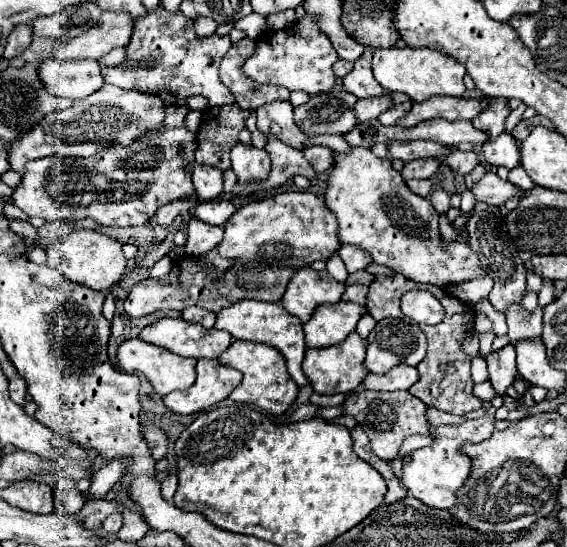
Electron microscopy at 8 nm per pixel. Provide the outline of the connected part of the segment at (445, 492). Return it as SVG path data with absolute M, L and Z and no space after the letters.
M428 409L428 421L432 435L436 435L436 441L430 447L418 449L412 453L410 465L404 465L402 469L402 481L410 489L410 493L420 499L424 505L436 507L436 509L452 509L456 505L456 491L464 485L468 479L468 471L472 471L472 461L468 455L460 451L460 445L466 441L480 443L488 439L494 433L494 417L484 415L480 419L466 419L458 415L448 415L438 409Z

